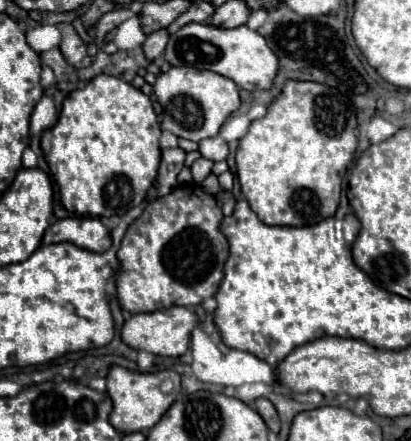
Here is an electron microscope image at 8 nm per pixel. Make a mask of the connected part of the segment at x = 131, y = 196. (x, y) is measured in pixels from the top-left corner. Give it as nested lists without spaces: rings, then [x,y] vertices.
[[[102,74],[90,80],[84,88],[70,92],[62,104],[58,122],[48,128],[40,140],[44,158],[50,166],[50,174],[58,184],[62,206],[72,214],[96,218],[124,216],[128,210],[140,206],[148,188],[152,186],[152,180],[158,174],[160,132],[162,130],[150,98],[124,80]]]

